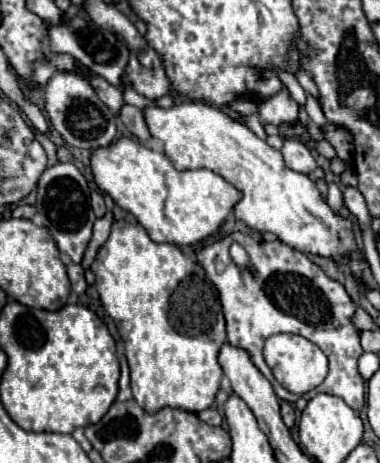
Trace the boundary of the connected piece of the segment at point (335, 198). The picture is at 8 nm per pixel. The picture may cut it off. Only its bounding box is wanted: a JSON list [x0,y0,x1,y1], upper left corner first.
[327,183,343,215]

